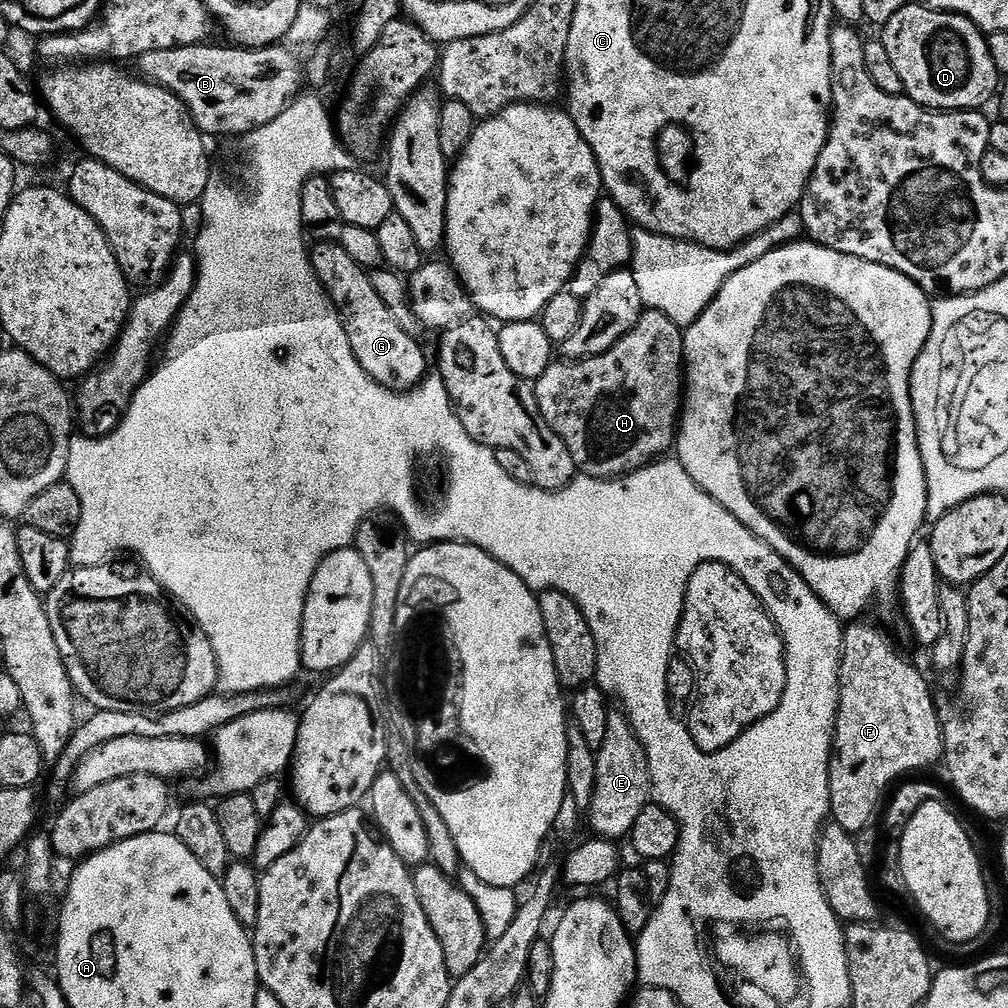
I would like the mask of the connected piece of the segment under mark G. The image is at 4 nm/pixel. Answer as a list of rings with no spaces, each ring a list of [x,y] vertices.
[[[338,242],[313,243],[310,248],[312,269],[324,293],[330,298],[332,305],[344,324],[346,334],[350,338],[350,346],[354,350],[354,358],[362,366],[362,370],[374,382],[392,392],[407,394],[424,383],[429,375],[428,360],[420,349],[420,340],[406,334],[402,326],[398,326],[394,314],[386,310],[382,298],[374,290],[374,282],[369,269],[358,266],[346,250]]]

